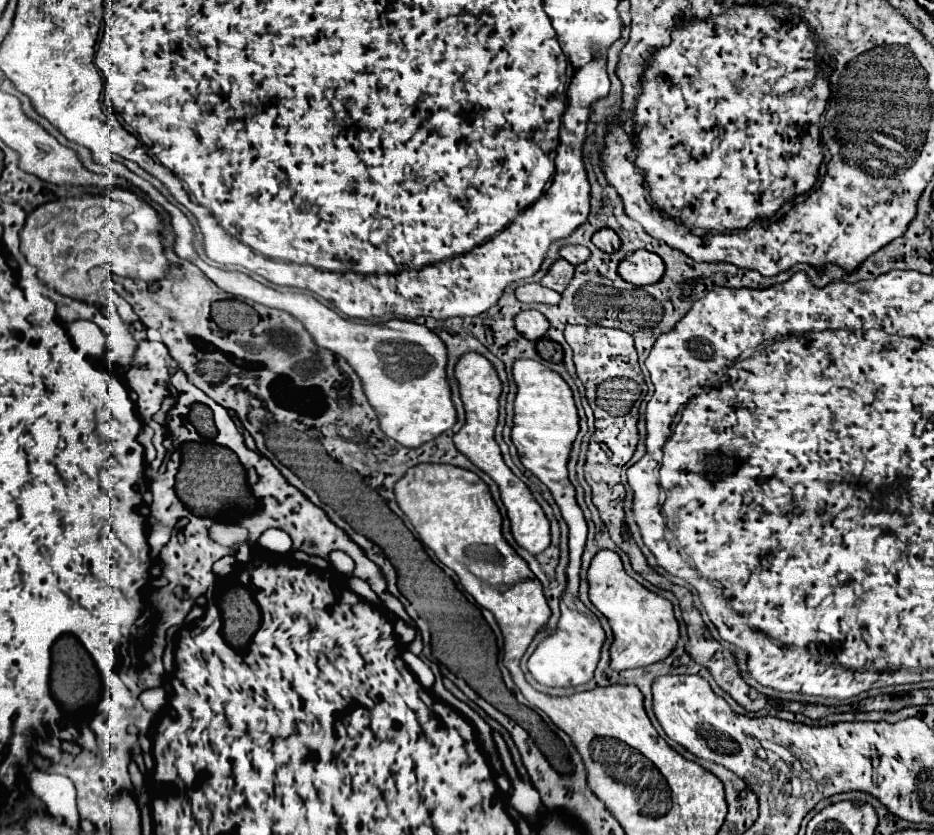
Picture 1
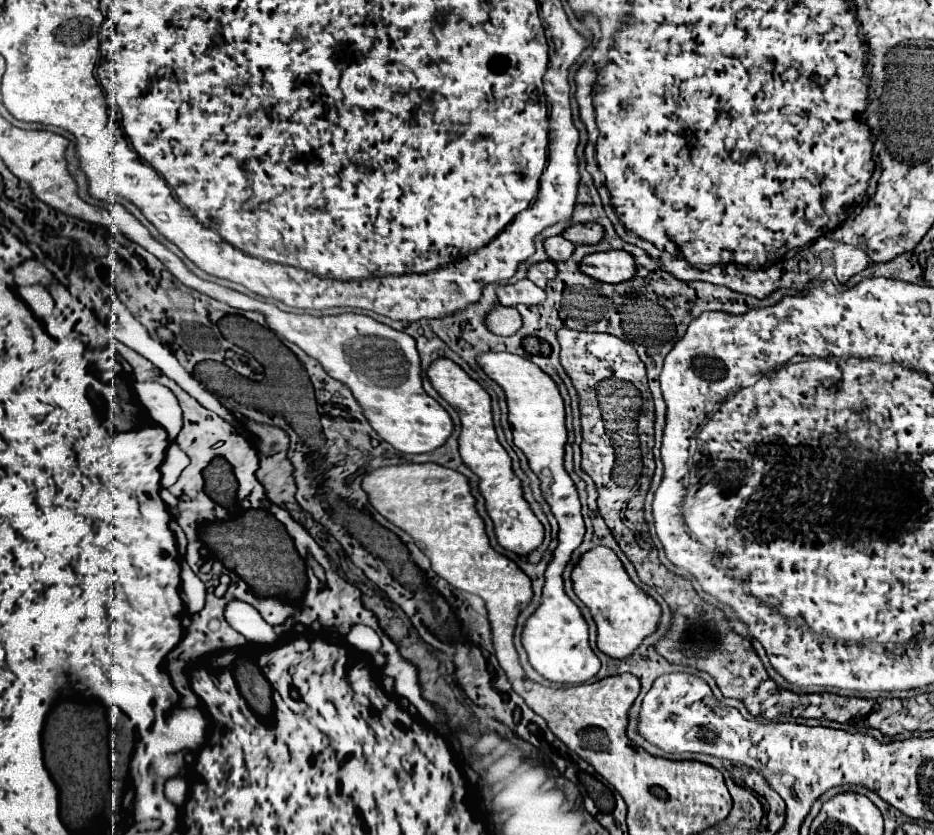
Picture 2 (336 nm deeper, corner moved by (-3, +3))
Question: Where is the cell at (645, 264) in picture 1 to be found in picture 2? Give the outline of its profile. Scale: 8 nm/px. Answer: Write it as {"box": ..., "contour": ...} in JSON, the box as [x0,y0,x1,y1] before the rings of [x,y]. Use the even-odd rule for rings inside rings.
{"box":[581,251,637,283],"contour":[[[605,251],[587,255],[581,263],[581,271],[603,283],[623,283],[635,277],[637,265],[627,251]]]}

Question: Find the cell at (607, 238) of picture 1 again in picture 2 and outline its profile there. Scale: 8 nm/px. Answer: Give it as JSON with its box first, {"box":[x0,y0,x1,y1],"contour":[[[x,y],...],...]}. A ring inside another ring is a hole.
{"box":[563,223,605,245],"contour":[[[583,223],[583,225],[571,225],[563,231],[563,237],[575,245],[595,245],[603,239],[605,229],[597,223]]]}

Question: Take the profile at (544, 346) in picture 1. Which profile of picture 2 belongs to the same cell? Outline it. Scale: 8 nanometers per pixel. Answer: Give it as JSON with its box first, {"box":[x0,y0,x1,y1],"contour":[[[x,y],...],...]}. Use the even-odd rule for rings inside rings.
{"box":[523,337,551,355],"contour":[[[527,337],[523,341],[523,345],[525,345],[525,351],[533,353],[533,355],[549,355],[551,353],[551,345],[541,341],[541,339],[537,339],[537,337]]]}

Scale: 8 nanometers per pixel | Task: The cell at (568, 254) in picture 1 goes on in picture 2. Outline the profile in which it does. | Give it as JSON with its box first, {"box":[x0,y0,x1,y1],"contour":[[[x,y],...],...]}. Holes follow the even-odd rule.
{"box":[545,235,575,263],"contour":[[[557,235],[557,237],[545,239],[545,251],[547,251],[549,259],[557,263],[557,261],[567,261],[573,255],[575,245],[569,243],[567,239],[563,239],[561,235]]]}

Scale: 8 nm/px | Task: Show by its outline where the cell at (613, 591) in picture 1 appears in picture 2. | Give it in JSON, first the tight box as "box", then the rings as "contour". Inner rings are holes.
{"box":[573,547,661,659],"contour":[[[593,547],[587,551],[573,569],[575,595],[589,607],[597,623],[597,647],[615,659],[627,659],[645,637],[657,631],[661,619],[659,603],[639,589],[627,575],[623,563],[609,547]]]}

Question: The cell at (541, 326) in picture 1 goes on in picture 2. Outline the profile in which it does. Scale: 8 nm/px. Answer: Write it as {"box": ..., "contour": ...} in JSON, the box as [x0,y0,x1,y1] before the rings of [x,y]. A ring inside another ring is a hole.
{"box":[487,307,523,335],"contour":[[[495,307],[487,315],[487,327],[495,335],[515,335],[523,325],[523,319],[515,307]]]}

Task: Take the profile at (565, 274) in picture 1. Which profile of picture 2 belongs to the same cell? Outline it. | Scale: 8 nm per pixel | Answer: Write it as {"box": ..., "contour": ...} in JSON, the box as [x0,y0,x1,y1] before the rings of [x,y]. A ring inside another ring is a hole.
{"box":[527,261,557,289],"contour":[[[541,261],[541,263],[535,263],[529,267],[529,273],[527,273],[527,279],[531,279],[537,287],[545,289],[545,285],[557,277],[557,267],[553,261]]]}

